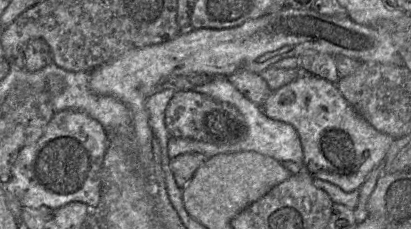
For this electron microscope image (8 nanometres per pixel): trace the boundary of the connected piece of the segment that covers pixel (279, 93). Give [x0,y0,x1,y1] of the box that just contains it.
[261,75,395,192]

